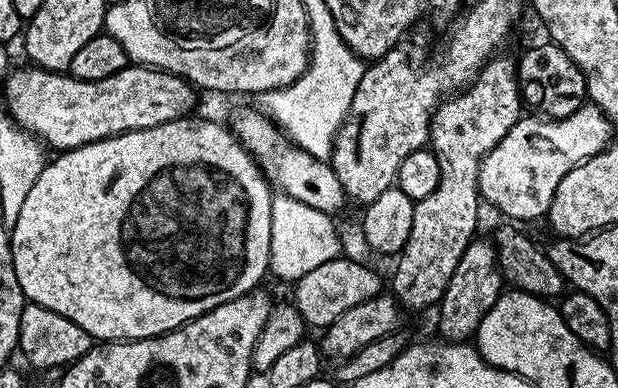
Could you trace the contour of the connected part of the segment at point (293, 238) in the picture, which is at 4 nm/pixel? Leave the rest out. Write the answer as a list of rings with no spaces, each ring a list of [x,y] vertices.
[[[276,192],[271,198],[271,226],[269,227],[269,251],[271,259],[269,269],[272,274],[284,277],[288,283],[301,280],[309,271],[321,267],[321,263],[329,263],[333,258],[340,256],[339,233],[335,230],[335,225],[328,214],[317,211],[297,199],[293,199],[288,193]]]

